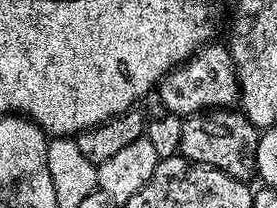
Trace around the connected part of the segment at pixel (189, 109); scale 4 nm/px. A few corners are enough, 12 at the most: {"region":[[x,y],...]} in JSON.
{"region":[[209,42],[158,84],[165,112],[232,109],[240,78]]}

